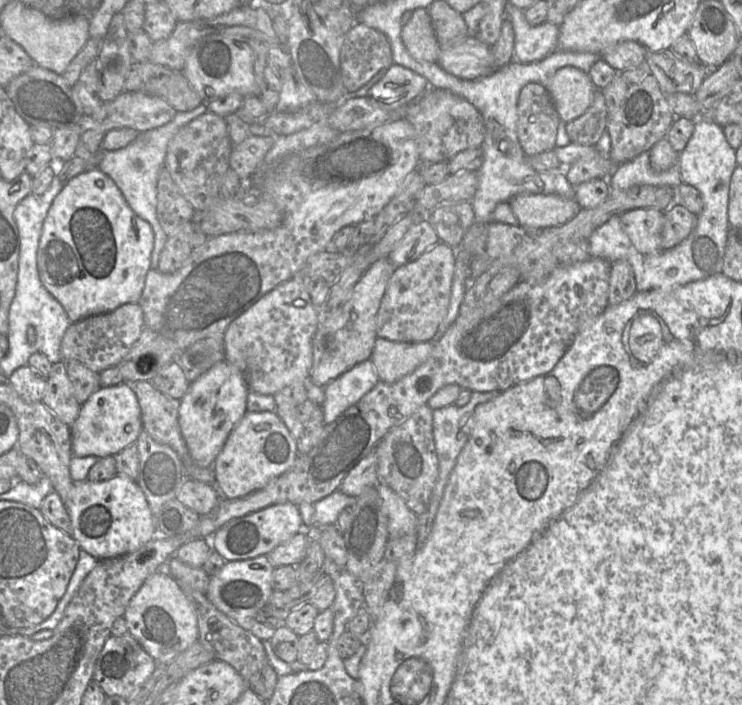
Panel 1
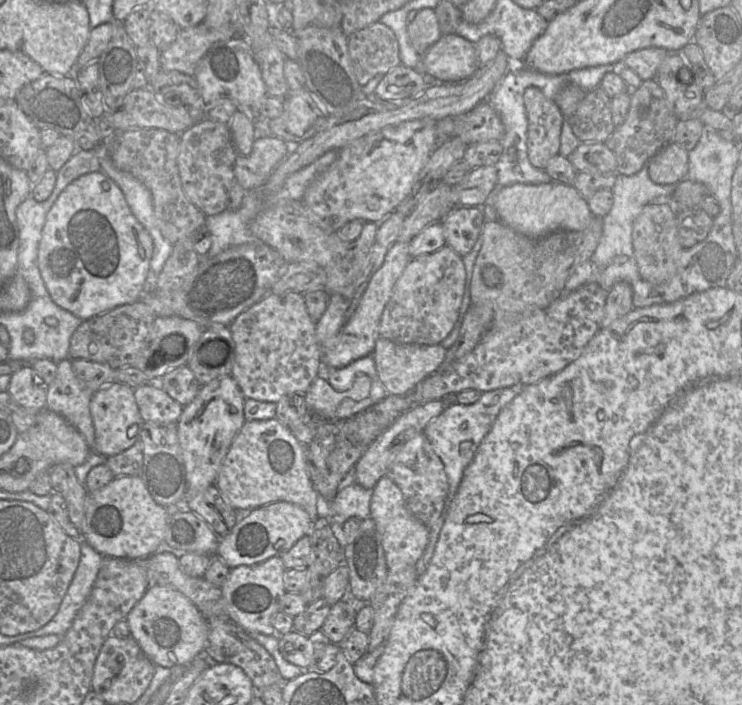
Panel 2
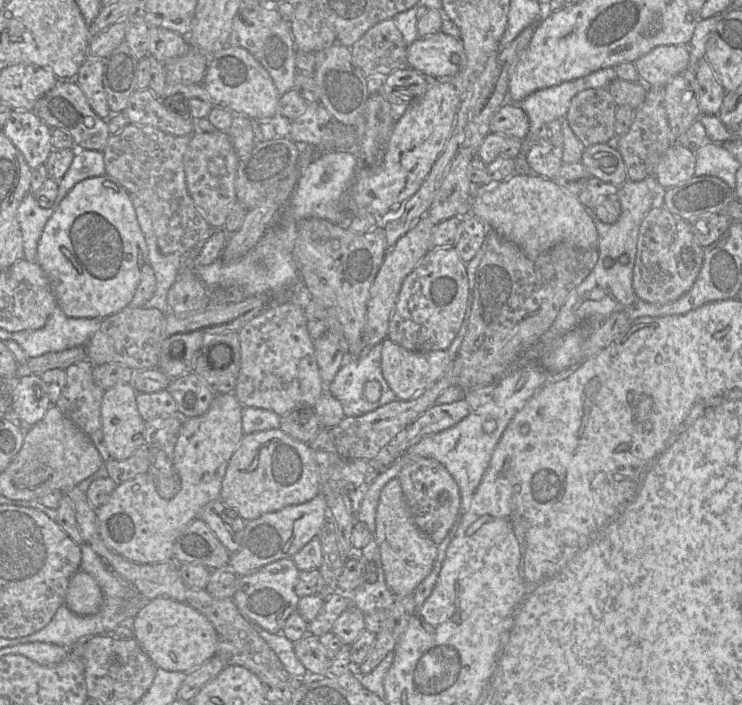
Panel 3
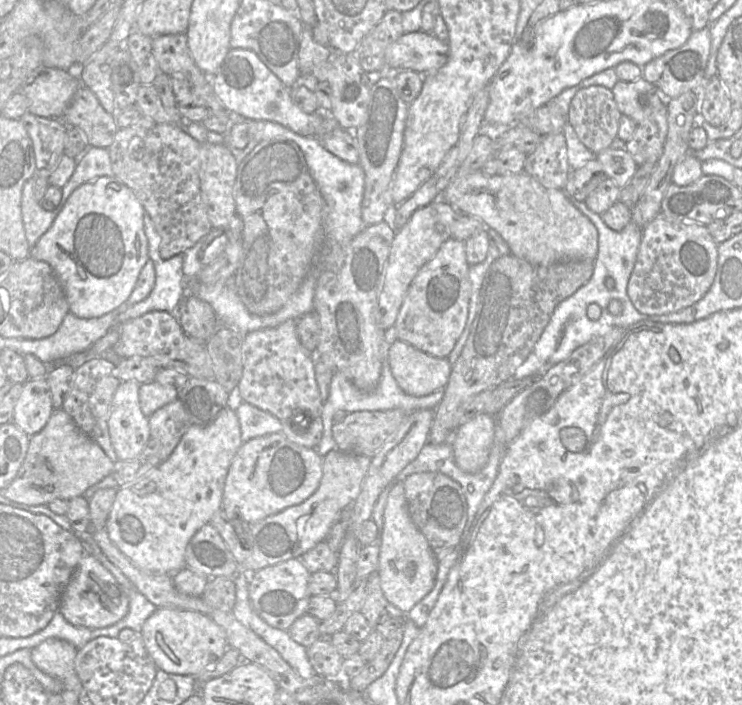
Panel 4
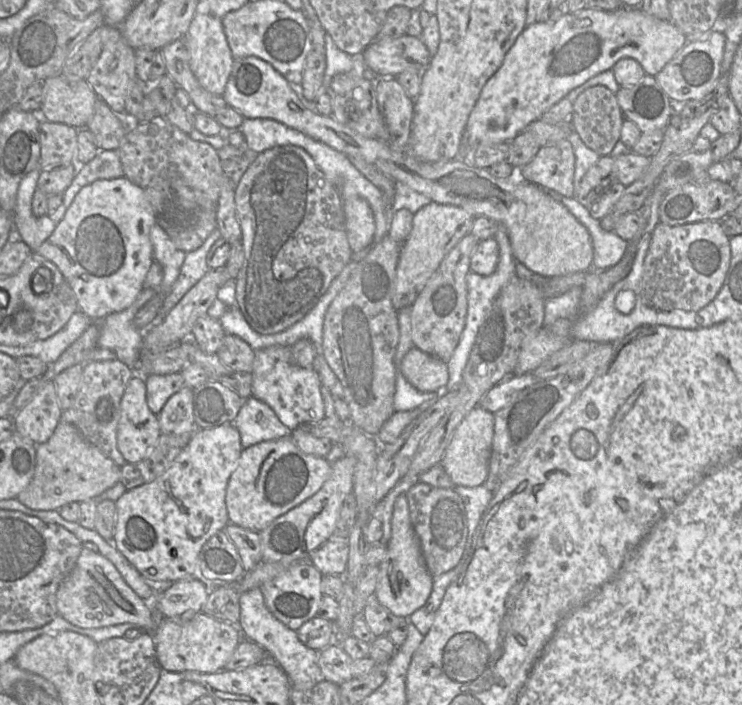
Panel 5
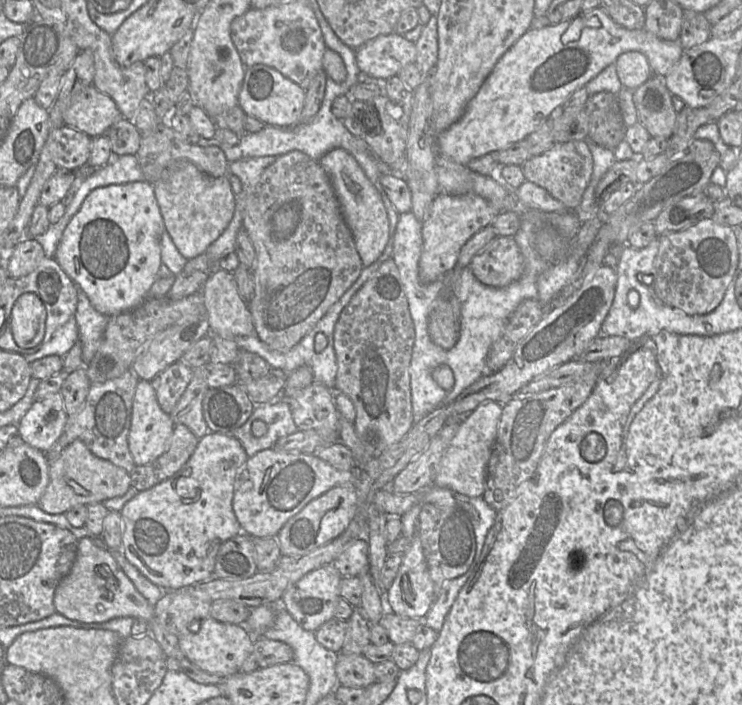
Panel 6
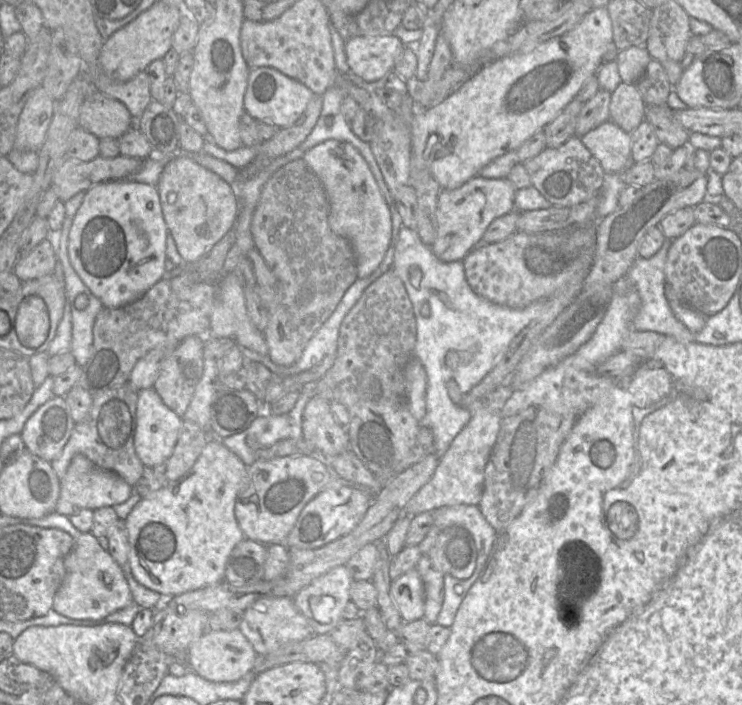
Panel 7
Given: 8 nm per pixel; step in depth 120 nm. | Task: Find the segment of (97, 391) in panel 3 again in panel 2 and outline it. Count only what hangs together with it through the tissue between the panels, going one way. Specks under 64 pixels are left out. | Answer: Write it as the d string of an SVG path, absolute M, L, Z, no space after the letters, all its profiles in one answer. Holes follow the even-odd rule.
M71 359L57 362L56 378L47 386L46 408L63 416L95 450L95 429L90 413L93 392L76 376Z

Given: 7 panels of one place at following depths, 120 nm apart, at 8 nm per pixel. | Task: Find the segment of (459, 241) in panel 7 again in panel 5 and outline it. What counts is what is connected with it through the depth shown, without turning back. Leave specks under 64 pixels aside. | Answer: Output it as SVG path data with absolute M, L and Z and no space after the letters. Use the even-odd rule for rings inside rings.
M430 201L413 215L412 229L400 246L396 268L392 304L398 312L413 304L450 250L464 236L470 234L473 221L474 217L462 208L433 201Z

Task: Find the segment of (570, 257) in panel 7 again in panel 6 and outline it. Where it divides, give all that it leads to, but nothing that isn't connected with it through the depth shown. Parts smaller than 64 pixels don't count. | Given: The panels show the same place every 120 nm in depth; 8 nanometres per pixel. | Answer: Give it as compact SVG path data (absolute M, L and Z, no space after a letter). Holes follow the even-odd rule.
M496 237L472 257L468 267L482 284L502 288L520 278L524 257L513 237Z

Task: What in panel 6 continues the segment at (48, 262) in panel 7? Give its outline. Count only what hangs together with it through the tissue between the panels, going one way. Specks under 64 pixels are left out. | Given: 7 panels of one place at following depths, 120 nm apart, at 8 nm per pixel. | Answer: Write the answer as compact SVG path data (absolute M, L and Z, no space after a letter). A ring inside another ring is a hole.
M25 237L6 256L2 263L10 277L20 278L34 271L46 257L42 245L32 237Z

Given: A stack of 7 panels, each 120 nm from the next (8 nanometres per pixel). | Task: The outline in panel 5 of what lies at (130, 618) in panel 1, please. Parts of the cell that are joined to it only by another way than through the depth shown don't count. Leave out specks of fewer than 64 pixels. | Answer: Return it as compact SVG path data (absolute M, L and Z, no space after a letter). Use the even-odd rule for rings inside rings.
M204 611L198 612L187 623L162 618L155 630L151 632L161 667L173 672L193 670L202 673L216 673L221 671L244 638L237 624L219 620Z

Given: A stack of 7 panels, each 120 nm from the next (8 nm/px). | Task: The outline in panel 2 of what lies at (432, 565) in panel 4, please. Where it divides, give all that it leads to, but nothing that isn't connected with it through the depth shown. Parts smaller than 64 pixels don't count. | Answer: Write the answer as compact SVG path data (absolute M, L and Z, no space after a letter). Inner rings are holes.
M387 476L382 477L373 488L370 515L380 535L388 571L396 572L406 566L416 566L429 543L430 530L412 515L402 491Z

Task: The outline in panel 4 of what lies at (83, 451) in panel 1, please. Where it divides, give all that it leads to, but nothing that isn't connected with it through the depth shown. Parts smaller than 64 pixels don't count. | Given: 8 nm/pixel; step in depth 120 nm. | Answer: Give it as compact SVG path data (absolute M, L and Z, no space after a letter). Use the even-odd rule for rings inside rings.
M124 381L118 386L111 404L108 429L119 460L139 456L151 439L149 418L140 407L137 381Z

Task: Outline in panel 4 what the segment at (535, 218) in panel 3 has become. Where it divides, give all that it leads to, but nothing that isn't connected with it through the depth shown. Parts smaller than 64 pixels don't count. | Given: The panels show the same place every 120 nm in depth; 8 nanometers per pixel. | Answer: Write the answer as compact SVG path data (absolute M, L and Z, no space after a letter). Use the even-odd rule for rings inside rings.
M481 171L454 176L439 199L459 214L475 217L496 231L510 253L534 266L564 260L594 260L598 232L561 189L546 188L526 173L486 176Z

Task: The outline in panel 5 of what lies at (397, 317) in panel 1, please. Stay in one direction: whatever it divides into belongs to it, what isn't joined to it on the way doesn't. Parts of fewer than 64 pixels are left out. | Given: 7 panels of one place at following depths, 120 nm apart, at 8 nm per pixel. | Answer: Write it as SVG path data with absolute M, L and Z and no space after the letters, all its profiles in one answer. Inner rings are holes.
M471 233L464 236L442 260L411 305L411 338L414 347L446 363L465 326L468 304L466 275L479 241Z

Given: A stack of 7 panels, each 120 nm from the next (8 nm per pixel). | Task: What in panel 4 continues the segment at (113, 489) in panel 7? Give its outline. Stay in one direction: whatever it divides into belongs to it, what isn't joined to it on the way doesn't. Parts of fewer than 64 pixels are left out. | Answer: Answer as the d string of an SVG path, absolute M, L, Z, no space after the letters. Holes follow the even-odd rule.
M62 408L54 409L45 427L30 436L26 457L13 481L1 491L6 498L27 505L48 505L55 499L71 500L82 496L85 491L112 475L114 463L103 449L75 423L72 417Z

